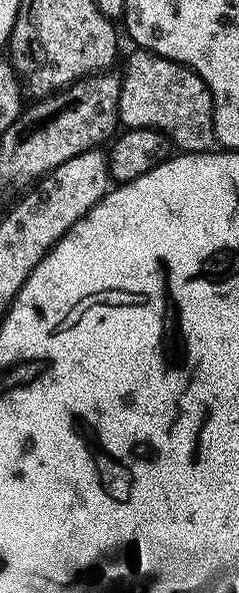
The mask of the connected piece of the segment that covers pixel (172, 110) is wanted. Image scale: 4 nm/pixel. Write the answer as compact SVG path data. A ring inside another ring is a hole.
M135 48L134 54L120 69L122 86L118 119L126 129L158 129L170 138L171 142L183 153L204 153L215 144L214 139L214 100L210 88L186 65L172 59L164 59L147 49Z

